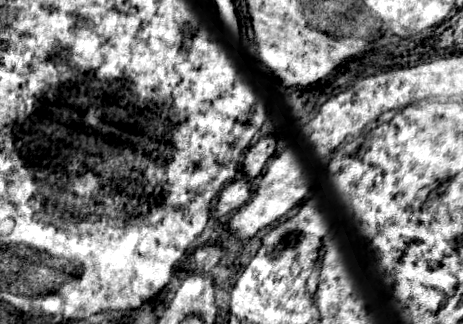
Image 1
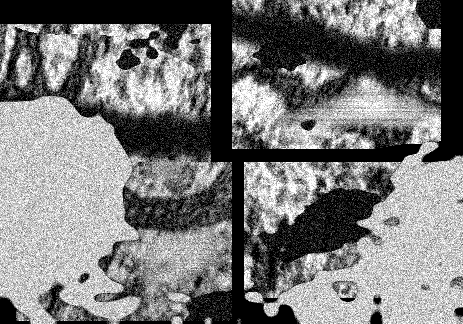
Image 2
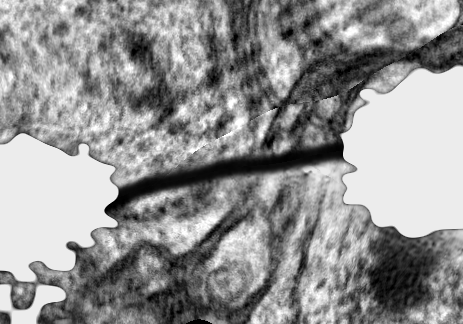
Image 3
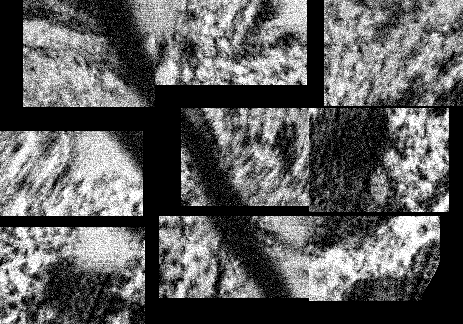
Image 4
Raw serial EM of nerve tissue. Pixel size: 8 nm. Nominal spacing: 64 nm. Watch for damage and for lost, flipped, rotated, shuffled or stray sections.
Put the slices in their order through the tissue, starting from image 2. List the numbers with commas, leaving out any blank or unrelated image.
2, 3, 4, 1

